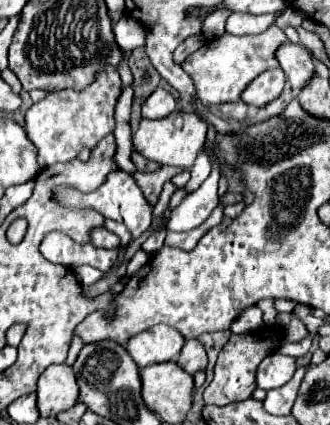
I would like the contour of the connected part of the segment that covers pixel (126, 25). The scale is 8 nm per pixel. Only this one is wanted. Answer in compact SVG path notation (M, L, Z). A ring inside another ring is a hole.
M127 16L123 20L119 20L117 24L113 24L113 34L115 34L117 46L123 52L145 44L145 28L141 28L141 24L137 24L137 20L127 18Z

